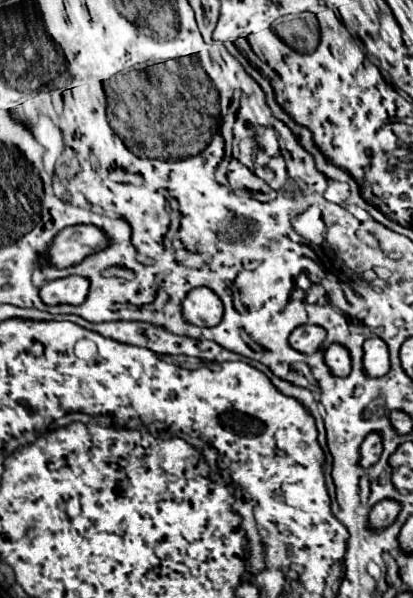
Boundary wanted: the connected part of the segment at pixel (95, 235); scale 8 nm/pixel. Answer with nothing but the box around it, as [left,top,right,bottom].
[49,225,109,269]

